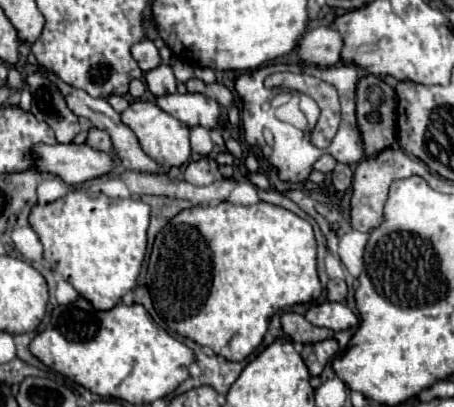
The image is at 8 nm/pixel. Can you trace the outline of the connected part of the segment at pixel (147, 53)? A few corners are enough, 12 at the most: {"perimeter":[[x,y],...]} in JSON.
{"perimeter":[[151,40],[135,44],[131,52],[143,72],[161,64]]}

